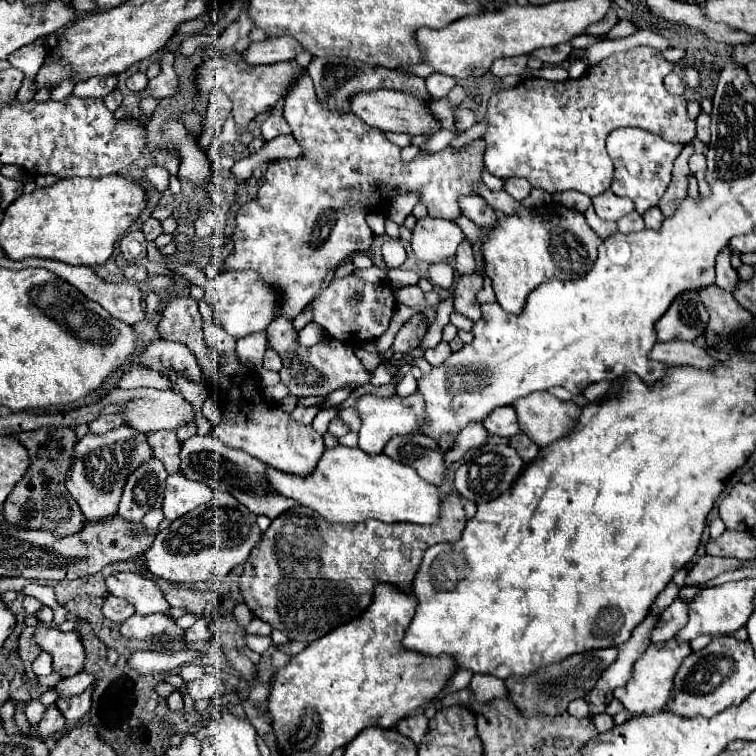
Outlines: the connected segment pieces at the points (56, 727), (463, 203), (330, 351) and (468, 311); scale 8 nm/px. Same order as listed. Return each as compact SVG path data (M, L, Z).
M50 705L48 707L48 711L44 713L44 717L42 717L42 721L38 723L38 735L42 737L42 739L46 739L48 735L52 735L52 733L60 733L60 731L64 731L64 727L66 727L66 723L64 723L64 717L60 715L60 711L56 709L56 705Z
M480 195L460 197L460 209L462 209L462 213L464 213L468 219L472 219L478 227L494 229L496 211L494 211Z
M278 317L274 319L268 327L266 333L270 335L270 347L274 351L280 353L280 357L284 359L284 365L280 369L280 377L282 383L290 389L290 395L294 397L310 397L310 395L330 395L336 389L344 389L344 387L362 387L362 385L370 385L372 373L362 365L362 361L354 355L354 351L336 341L336 339L328 339L328 341L320 341L310 349L304 349L298 345L296 341L296 331L292 327L292 321Z
M478 273L460 277L454 289L454 309L472 321L478 321L482 317L480 305L476 301L476 293L480 289L482 289L482 275Z

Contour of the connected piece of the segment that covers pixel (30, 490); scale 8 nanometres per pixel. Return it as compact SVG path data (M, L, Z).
M44 427L28 433L16 435L16 439L28 449L30 455L30 467L24 473L24 477L18 481L18 485L12 489L10 497L6 499L6 505L2 509L2 515L10 525L18 525L24 529L50 529L58 535L70 535L78 533L82 525L86 523L82 511L78 509L78 503L70 497L64 479L72 463L72 453L76 445L76 435L72 429L54 429Z

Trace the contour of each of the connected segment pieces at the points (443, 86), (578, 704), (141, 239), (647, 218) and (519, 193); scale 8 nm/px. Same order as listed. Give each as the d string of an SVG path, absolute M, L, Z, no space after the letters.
M434 73L434 75L426 77L428 93L430 93L434 99L442 99L442 97L446 97L446 95L452 91L454 85L456 85L456 81L454 81L452 77L446 77L446 75L438 75L438 73Z
M576 699L568 705L568 713L574 717L590 717L590 707L584 699Z
M141 231L127 233L121 238L119 244L122 256L128 261L141 259L147 254L147 241Z
M658 207L648 209L648 211L644 213L644 223L646 223L648 229L654 229L654 231L662 229L662 221L664 221L664 215L662 215L662 211L660 211Z
M506 179L504 181L504 191L508 191L516 201L522 201L530 195L532 185L526 179Z

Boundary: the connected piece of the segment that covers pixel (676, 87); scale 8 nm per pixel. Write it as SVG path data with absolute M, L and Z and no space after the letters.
M674 71L664 77L664 85L666 85L666 89L668 89L672 95L684 95L684 91L686 91L686 83L684 83L682 77L680 77L678 73L674 73Z

